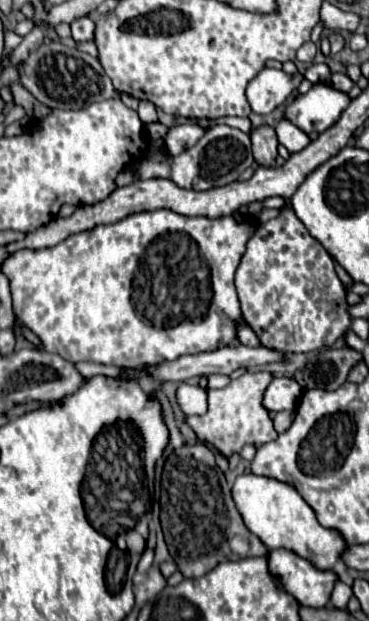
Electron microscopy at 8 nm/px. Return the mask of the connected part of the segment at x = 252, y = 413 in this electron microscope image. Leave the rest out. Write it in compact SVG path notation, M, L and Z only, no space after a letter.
M246 372L222 390L208 390L208 412L204 416L188 416L186 422L192 426L198 438L212 442L224 456L240 452L240 448L248 442L262 446L278 436L268 416L268 410L264 410L260 402L270 380L272 376L268 372Z

